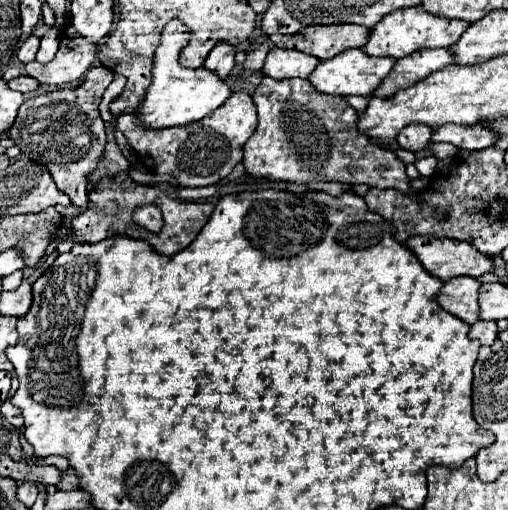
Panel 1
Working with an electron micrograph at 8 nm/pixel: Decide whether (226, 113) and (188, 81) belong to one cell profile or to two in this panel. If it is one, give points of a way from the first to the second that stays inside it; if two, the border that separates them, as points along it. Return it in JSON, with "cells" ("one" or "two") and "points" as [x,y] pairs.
{"cells":"two","points":[[140,124],[149,127],[151,130],[165,130],[168,127],[187,126],[188,123],[199,122],[200,119],[218,109],[233,92]]}

